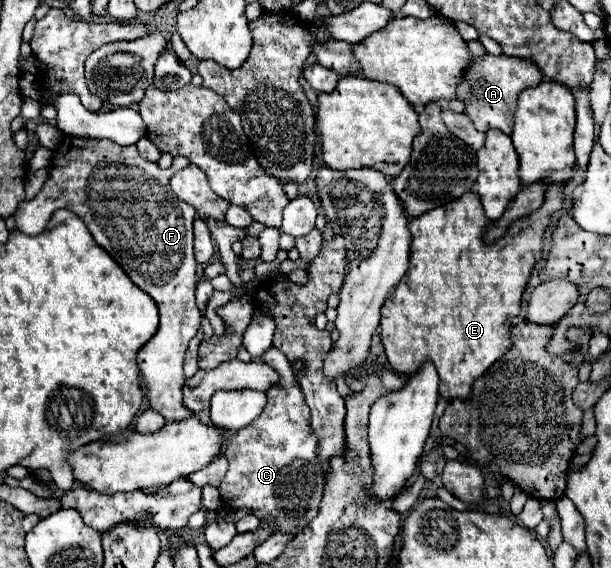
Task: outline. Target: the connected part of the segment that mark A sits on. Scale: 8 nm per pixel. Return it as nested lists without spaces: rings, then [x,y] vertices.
[[[485,54],[473,60],[469,68],[465,68],[457,88],[457,98],[465,102],[465,116],[469,116],[469,120],[475,124],[479,132],[497,128],[497,130],[503,130],[505,134],[511,134],[519,92],[523,88],[537,86],[541,80],[543,76],[533,60],[513,58],[507,54],[499,54],[499,56]]]

